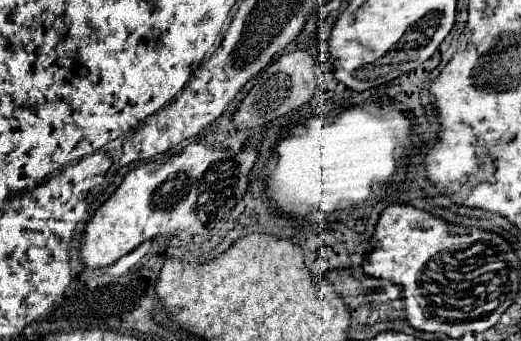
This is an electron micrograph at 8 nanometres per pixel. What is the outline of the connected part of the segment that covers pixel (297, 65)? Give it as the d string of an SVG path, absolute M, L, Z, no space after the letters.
M294 51L280 55L268 69L264 69L258 77L250 93L244 97L244 101L238 105L232 121L236 127L256 127L266 121L272 121L276 117L286 115L288 111L308 103L316 89L318 89L318 77L316 77L316 59L310 51Z

